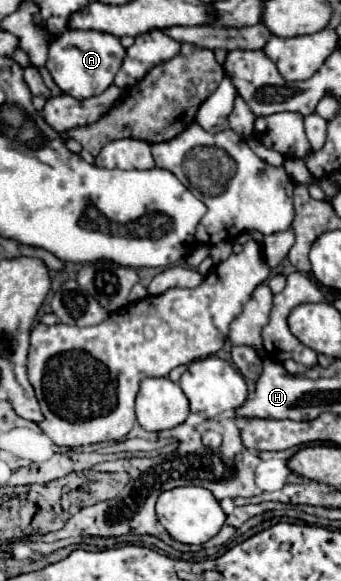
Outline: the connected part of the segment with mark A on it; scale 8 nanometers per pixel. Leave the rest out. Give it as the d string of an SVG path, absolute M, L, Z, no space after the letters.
M75 30L75 32L65 32L53 44L49 44L49 60L45 66L51 72L55 84L65 94L83 100L105 92L113 84L113 78L121 68L123 58L125 58L125 48L121 46L117 36L105 32Z

